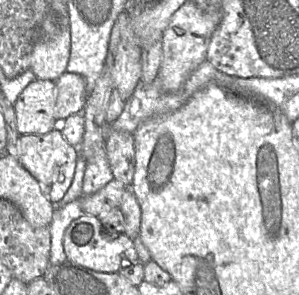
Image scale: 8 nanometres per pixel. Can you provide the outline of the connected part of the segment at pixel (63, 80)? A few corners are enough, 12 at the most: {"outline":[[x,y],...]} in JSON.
{"outline":[[83,76],[56,80],[55,117],[82,113],[88,93]]}

